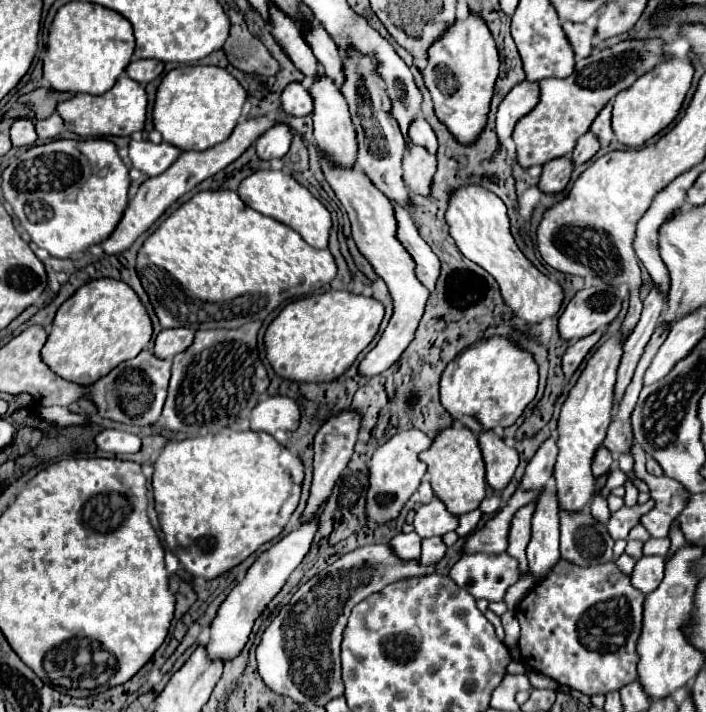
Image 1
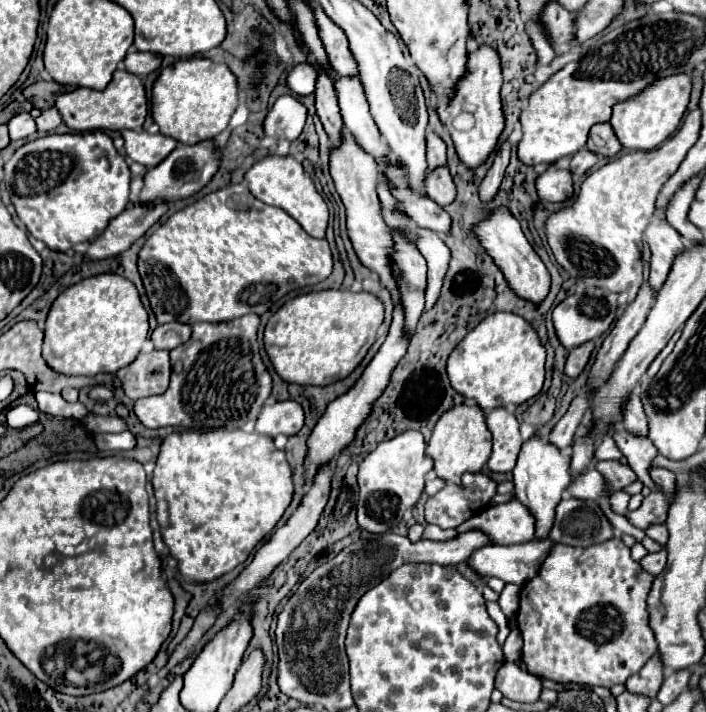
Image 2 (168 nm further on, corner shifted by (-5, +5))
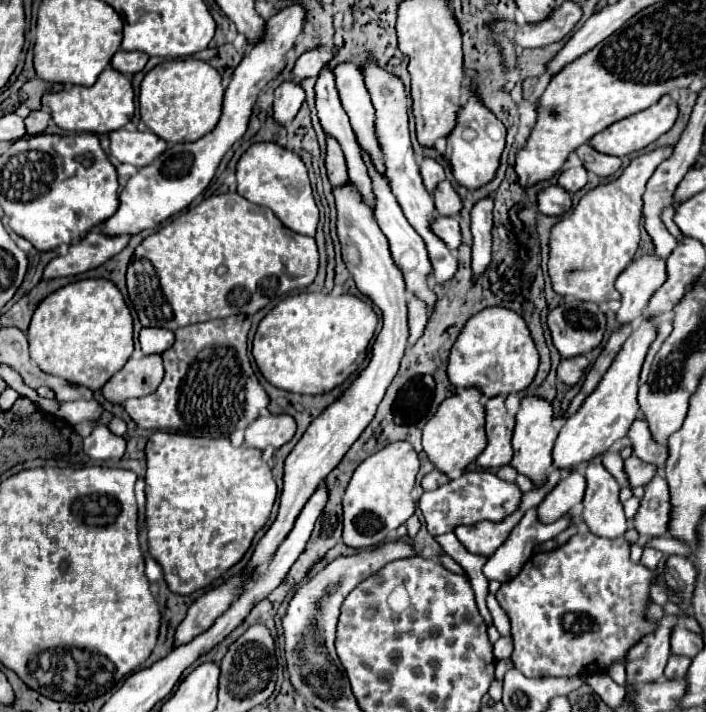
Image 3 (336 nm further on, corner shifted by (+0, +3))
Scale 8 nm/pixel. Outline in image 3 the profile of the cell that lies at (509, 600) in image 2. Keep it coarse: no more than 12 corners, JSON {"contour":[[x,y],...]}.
{"contour":[[527,510],[507,540],[487,558],[483,574],[513,578],[533,546],[555,538],[569,522],[537,522]]}

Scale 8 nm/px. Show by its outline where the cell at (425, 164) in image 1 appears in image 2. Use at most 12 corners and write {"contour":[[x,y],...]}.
{"contour":[[446,166],[426,172],[424,190],[440,206],[456,196]]}

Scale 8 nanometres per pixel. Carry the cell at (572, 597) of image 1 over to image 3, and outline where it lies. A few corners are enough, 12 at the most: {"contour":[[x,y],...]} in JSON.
{"contour":[[581,530],[495,598],[527,678],[605,672],[653,572]]}

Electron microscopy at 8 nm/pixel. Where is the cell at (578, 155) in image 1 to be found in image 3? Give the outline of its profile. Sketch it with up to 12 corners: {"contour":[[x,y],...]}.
{"contour":[[583,166],[559,174],[559,186],[569,194],[587,184]]}

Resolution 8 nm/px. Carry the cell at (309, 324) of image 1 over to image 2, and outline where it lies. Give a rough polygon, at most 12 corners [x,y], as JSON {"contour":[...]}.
{"contour":[[370,292],[300,294],[268,320],[282,380],[346,378],[376,342]]}

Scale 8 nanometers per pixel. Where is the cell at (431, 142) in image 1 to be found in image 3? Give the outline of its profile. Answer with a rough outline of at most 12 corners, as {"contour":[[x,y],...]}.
{"contour":[[433,158],[419,160],[423,186],[433,192],[445,180],[441,164]]}

